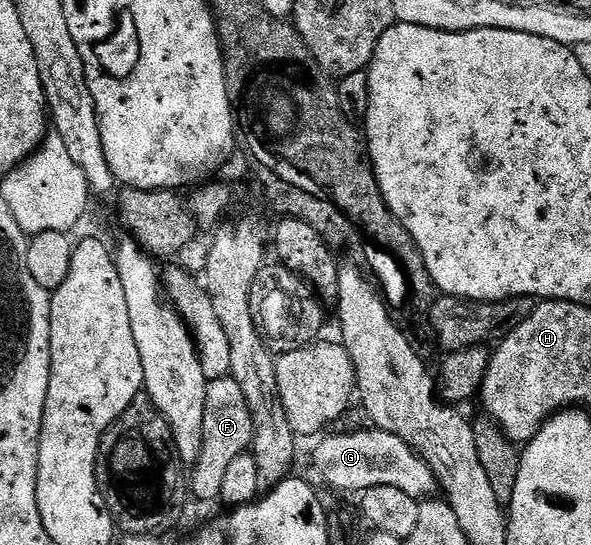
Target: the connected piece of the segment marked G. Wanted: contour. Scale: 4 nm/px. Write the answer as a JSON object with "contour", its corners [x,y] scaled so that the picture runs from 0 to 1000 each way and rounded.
{"contour":[[[636,783],[623,785],[606,794],[545,800],[530,831],[530,853],[538,872],[560,895],[585,897],[601,908],[631,894],[668,894],[704,916],[731,914],[743,892],[723,848],[694,817],[682,813],[682,806]]]}

